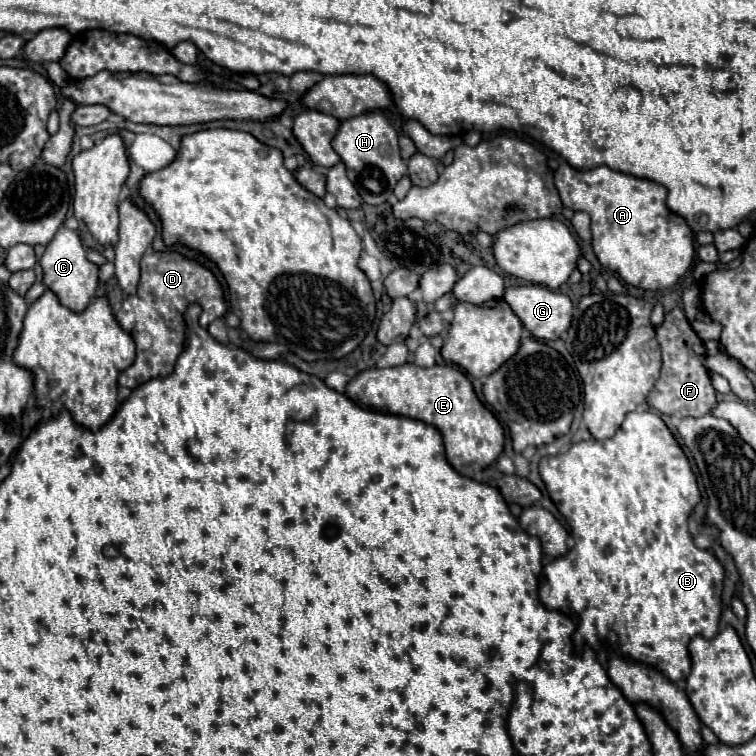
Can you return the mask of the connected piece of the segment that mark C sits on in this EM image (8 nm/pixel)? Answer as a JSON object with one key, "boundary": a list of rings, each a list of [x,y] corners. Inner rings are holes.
{"boundary":[[[61,228],[55,238],[47,244],[45,254],[39,260],[39,266],[43,268],[43,284],[57,296],[57,300],[67,306],[73,312],[83,312],[93,298],[97,290],[97,278],[99,278],[99,268],[91,264],[85,256],[85,246],[75,230]]]}

